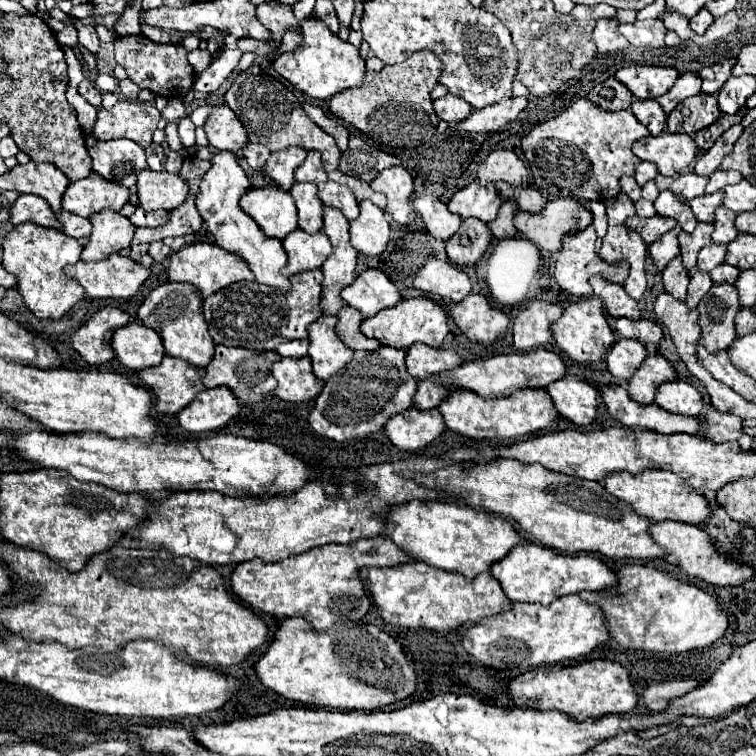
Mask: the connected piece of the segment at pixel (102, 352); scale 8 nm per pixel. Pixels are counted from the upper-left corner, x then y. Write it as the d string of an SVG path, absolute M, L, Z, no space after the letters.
M104 307L88 319L74 335L72 347L88 365L102 365L114 357L110 337L118 327L124 327L130 315L118 307Z

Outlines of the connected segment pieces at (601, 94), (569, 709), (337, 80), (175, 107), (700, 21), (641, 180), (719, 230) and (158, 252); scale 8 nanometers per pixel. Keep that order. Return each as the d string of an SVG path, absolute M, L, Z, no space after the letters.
M610 77L602 85L594 87L588 93L588 99L606 111L620 111L632 105L632 93L628 93L626 85L622 85L616 77Z
M606 659L532 669L510 681L510 695L518 707L556 709L576 721L600 719L604 715L624 715L630 713L638 703L638 695L630 683L628 671L620 663Z
M306 17L300 25L302 43L294 51L278 55L272 63L272 69L286 81L290 81L298 91L314 99L330 99L344 89L358 87L366 75L366 63L360 57L358 49L352 47L348 41L338 39L338 35L330 33L326 23L320 19Z
M172 99L172 101L168 101L168 105L164 107L162 115L164 115L168 121L176 123L176 121L180 121L180 119L186 115L186 107L184 107L184 103L182 103L180 99Z
M700 9L692 19L690 19L690 27L696 31L696 33L704 33L708 27L710 27L710 23L714 21L714 17L708 13L708 9Z
M642 161L642 163L636 167L636 175L634 175L634 179L636 179L636 183L642 187L644 183L652 181L652 179L656 177L656 173L658 173L658 169L656 169L656 165L654 165L654 163Z
M718 207L716 209L716 219L714 219L714 233L712 233L712 241L714 243L722 243L728 245L730 241L736 239L736 227L734 227L734 217L736 213L732 213L726 207Z
M162 241L150 243L148 251L150 251L150 255L154 257L154 261L164 261L164 259L170 255L170 247L166 247Z

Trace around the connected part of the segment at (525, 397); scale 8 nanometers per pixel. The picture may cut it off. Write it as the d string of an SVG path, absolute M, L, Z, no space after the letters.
M458 389L448 397L448 401L444 401L438 407L438 411L442 413L444 423L449 430L474 439L512 439L526 433L536 433L548 427L558 417L552 397L548 395L546 389L518 391L502 399L482 399L472 391Z

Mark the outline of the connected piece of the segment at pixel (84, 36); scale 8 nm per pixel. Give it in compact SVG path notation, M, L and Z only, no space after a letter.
M84 25L84 27L78 29L78 43L80 43L86 51L90 51L92 55L98 55L98 51L100 51L100 47L102 47L92 25Z

